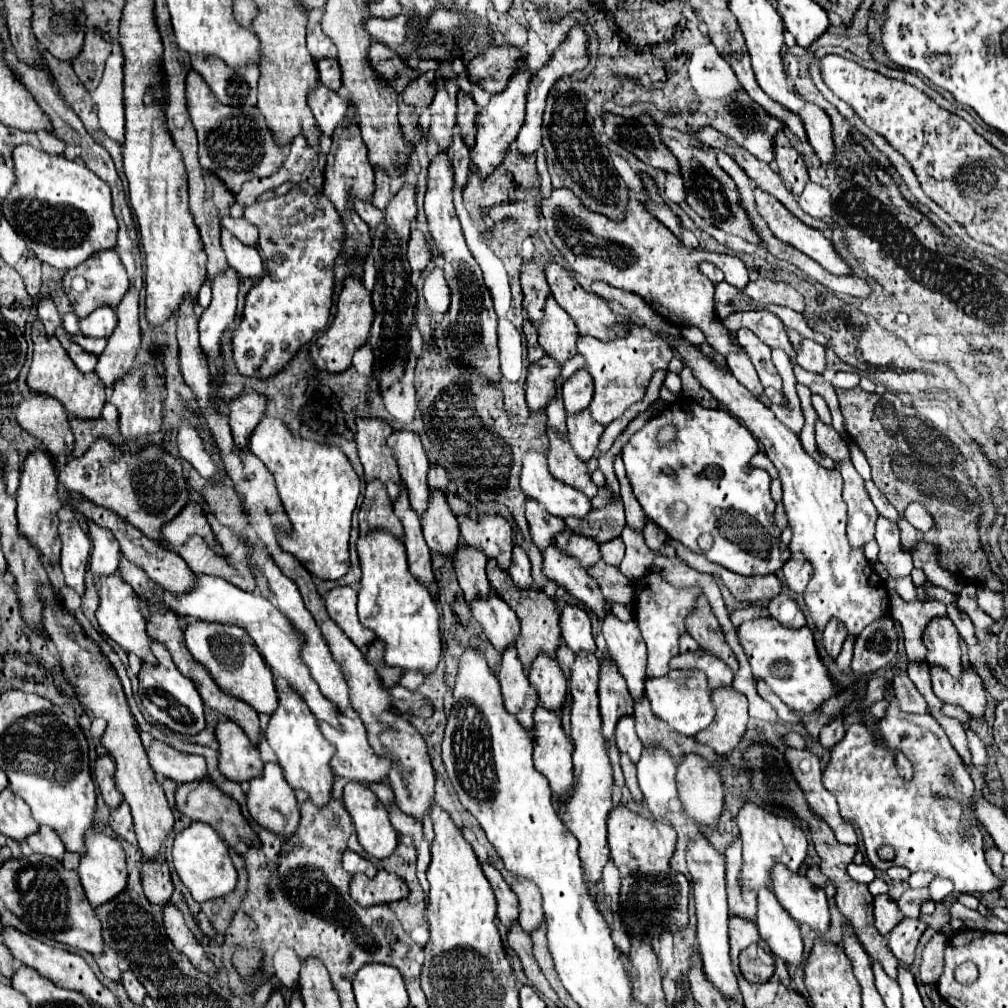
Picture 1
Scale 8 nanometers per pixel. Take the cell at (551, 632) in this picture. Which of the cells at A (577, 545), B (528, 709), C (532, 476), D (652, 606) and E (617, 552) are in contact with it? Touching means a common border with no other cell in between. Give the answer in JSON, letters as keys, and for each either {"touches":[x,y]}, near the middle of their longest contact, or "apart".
{"A":"apart","B":{"touches":[519,659]},"C":"apart","D":"apart","E":"apart"}

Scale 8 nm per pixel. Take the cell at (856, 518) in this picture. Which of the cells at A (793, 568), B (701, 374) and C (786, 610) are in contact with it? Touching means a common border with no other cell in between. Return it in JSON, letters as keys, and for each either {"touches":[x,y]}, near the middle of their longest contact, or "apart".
{"A":"apart","B":{"touches":[845,503]},"C":"apart"}

